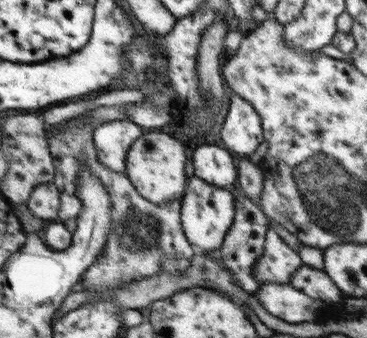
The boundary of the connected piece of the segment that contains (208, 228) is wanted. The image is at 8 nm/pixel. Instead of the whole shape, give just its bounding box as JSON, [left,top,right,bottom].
[181,175,235,253]

